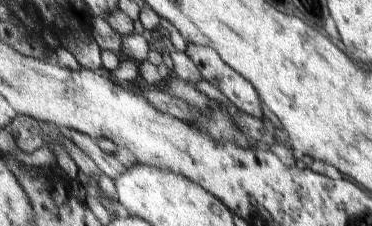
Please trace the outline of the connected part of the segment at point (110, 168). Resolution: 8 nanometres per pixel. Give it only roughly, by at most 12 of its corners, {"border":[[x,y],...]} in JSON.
{"border":[[62,127],[60,133],[108,179],[124,169],[100,151],[84,133]]}

